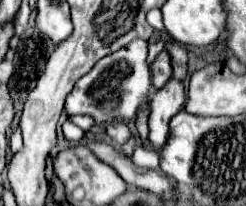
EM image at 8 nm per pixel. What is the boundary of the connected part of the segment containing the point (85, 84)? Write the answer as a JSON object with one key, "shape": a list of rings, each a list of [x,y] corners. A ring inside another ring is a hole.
{"shape":[[[134,39],[128,47],[118,49],[116,53],[106,55],[106,59],[100,59],[90,73],[86,73],[72,89],[72,93],[66,99],[66,113],[68,115],[90,115],[96,123],[112,123],[116,119],[130,121],[136,119],[138,107],[142,101],[148,99],[150,89],[150,71],[146,65],[146,53],[148,53],[148,41]]]}

